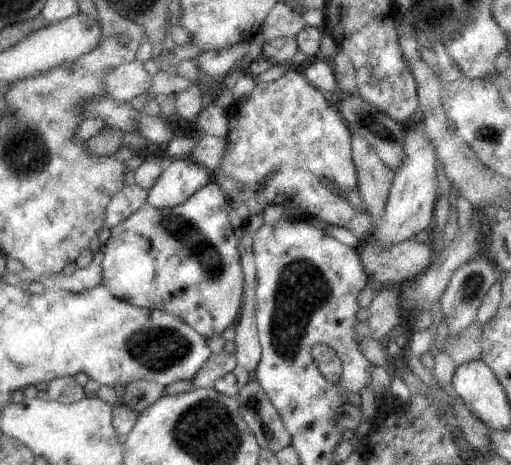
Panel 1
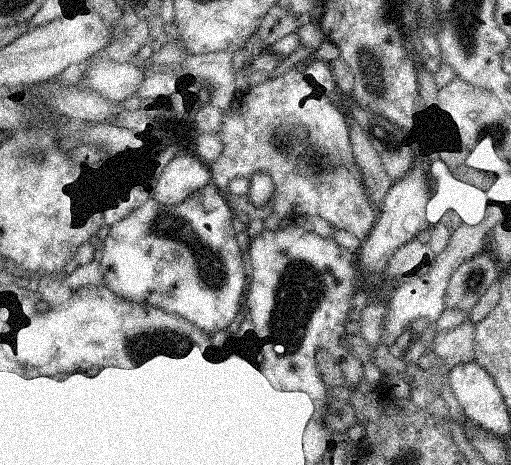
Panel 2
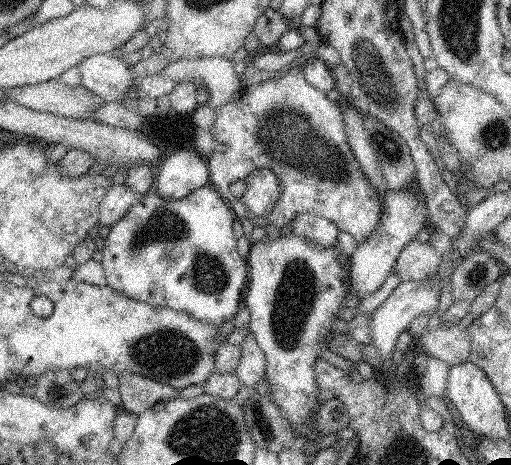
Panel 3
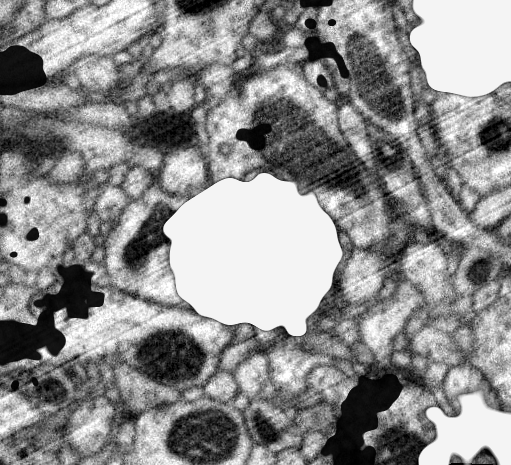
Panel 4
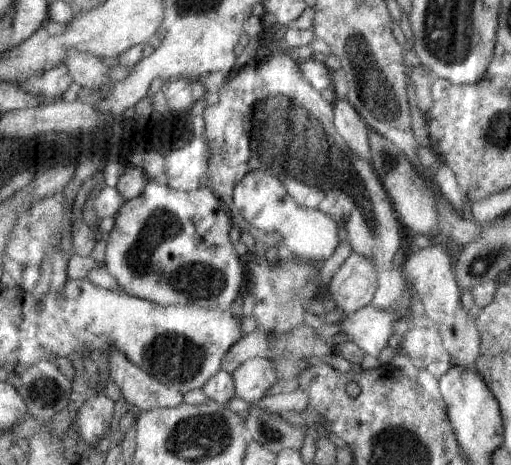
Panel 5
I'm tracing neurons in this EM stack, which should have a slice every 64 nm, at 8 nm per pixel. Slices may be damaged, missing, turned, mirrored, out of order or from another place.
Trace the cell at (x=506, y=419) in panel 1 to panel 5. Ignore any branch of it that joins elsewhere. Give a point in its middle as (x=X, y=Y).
(x=476, y=420)

